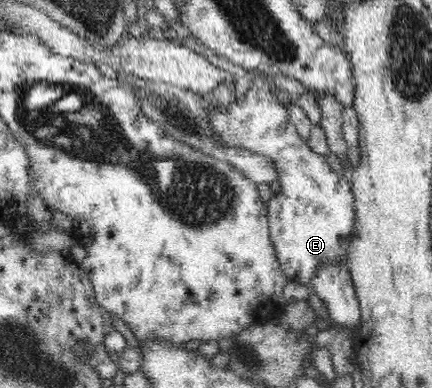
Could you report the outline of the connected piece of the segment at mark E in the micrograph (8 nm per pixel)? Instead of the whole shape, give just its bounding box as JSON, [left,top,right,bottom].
[209,77,356,286]

